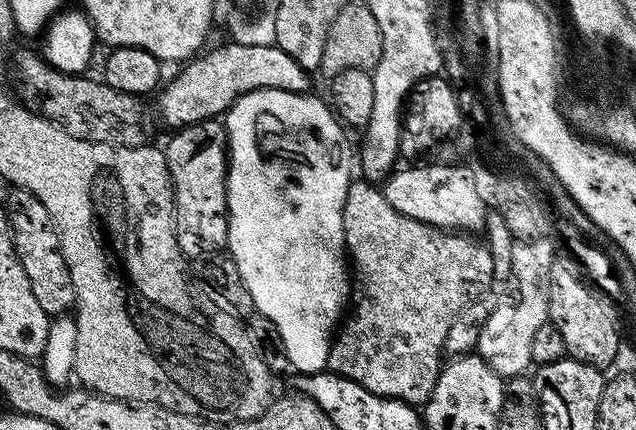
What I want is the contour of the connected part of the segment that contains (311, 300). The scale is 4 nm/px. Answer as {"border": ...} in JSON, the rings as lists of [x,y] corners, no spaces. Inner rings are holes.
{"border":[[[253,90],[240,96],[240,100],[233,102],[224,115],[228,147],[226,199],[230,213],[226,246],[230,257],[234,259],[236,268],[240,268],[240,276],[252,296],[255,311],[259,315],[262,313],[274,325],[274,330],[278,333],[283,348],[286,349],[286,358],[295,366],[298,374],[320,374],[327,369],[330,360],[330,343],[336,333],[336,327],[343,317],[344,307],[347,305],[348,295],[352,290],[352,278],[348,273],[346,237],[342,227],[342,209],[352,181],[350,142],[346,139],[345,132],[347,133],[347,131],[344,129],[343,123],[336,117],[333,109],[325,101],[322,103],[320,99],[310,97],[309,93],[293,94],[283,90]]]}

